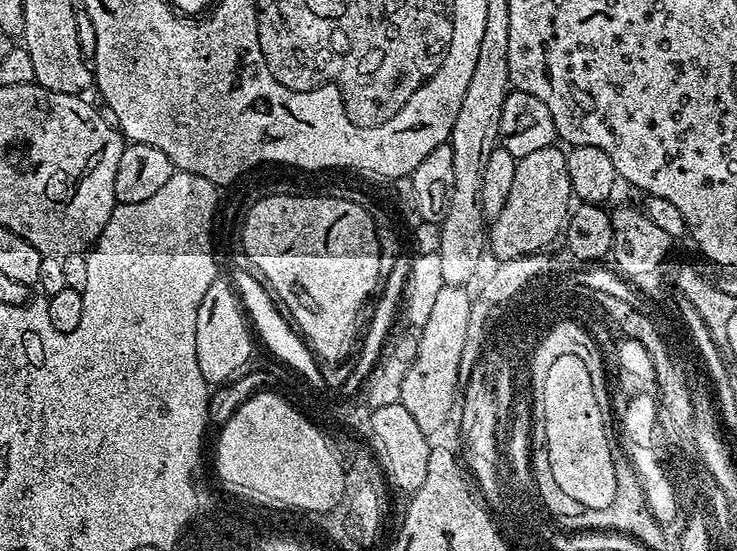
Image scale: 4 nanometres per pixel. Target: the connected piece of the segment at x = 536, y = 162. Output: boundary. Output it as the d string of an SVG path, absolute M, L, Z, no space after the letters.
M553 146L546 150L537 150L534 154L526 154L526 158L516 161L516 169L514 170L514 182L510 186L510 194L506 198L506 206L502 206L502 210L491 221L490 227L486 232L486 244L497 257L497 261L503 262L505 260L518 259L520 256L531 256L533 254L540 254L545 251L544 247L555 238L556 235L561 235L562 229L565 227L566 221L570 215L570 205L573 203L574 197L572 195L572 187L570 186L570 174L566 170L566 152L563 147Z

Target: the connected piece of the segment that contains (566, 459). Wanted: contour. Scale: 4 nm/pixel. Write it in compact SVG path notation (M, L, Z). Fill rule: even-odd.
M572 357L553 364L545 393L546 431L549 442L550 467L563 494L569 495L576 506L604 505L612 500L614 462L611 461L613 441L608 441L610 428L600 421L600 412L592 397L588 373L583 364Z

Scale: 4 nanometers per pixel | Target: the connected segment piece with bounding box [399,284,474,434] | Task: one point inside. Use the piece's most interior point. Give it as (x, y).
(430, 390)

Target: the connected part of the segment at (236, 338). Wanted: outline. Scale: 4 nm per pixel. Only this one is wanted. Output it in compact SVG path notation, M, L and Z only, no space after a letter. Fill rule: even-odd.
M224 278L216 279L210 290L206 290L198 306L196 327L198 366L202 369L202 378L206 378L208 385L223 385L249 367L247 364L252 356L252 340L254 341L254 332L235 287L229 281L227 284Z

